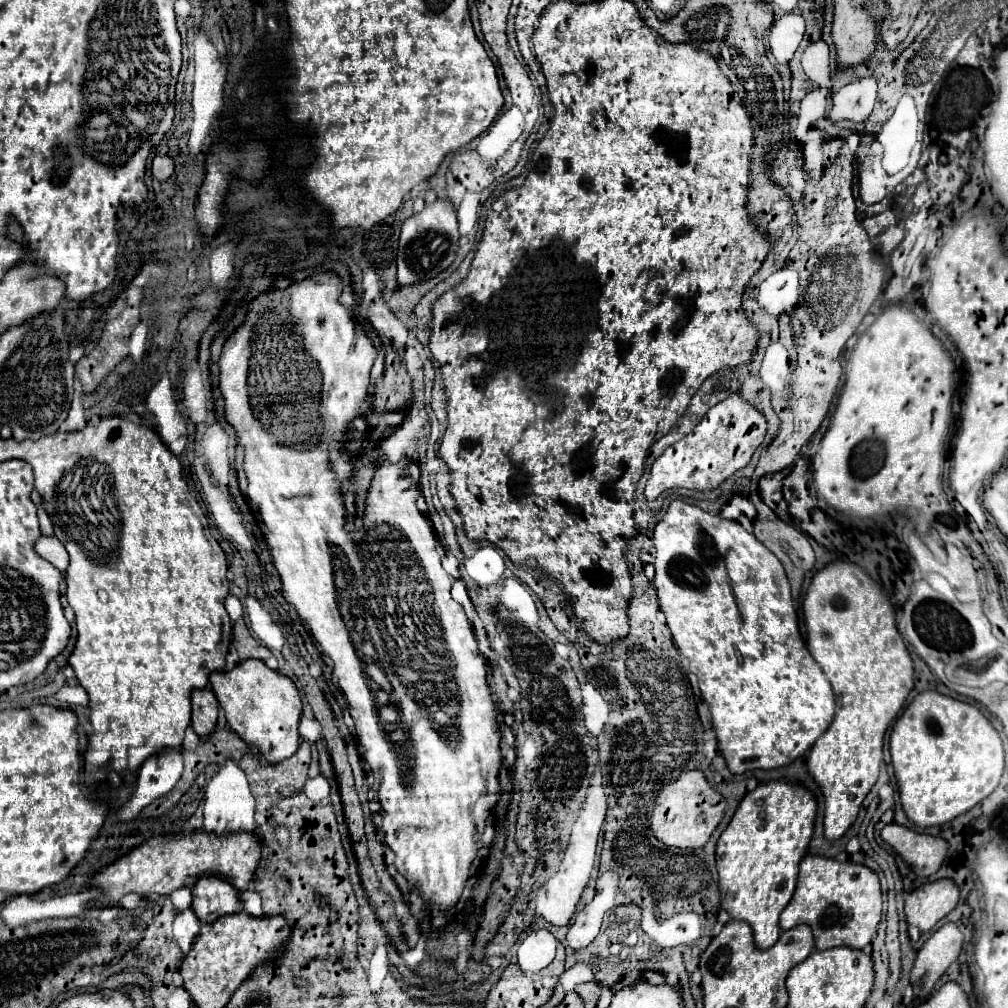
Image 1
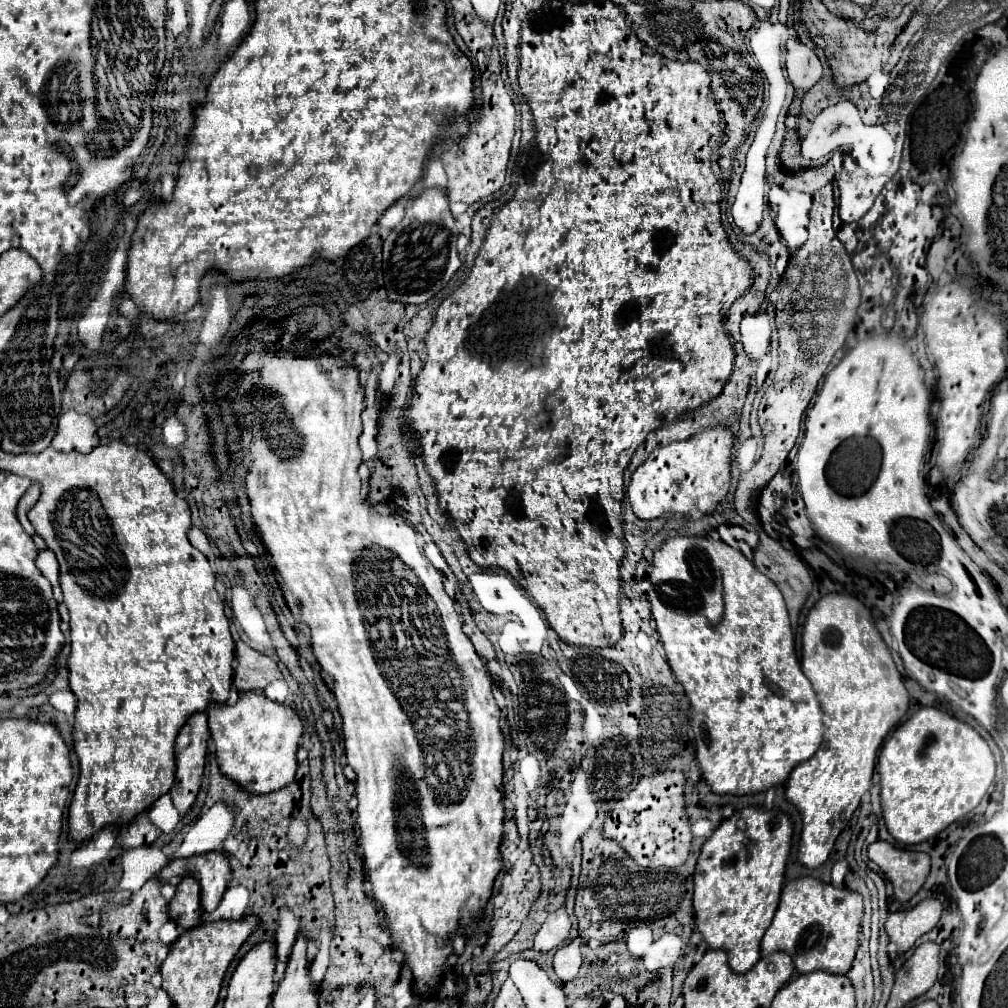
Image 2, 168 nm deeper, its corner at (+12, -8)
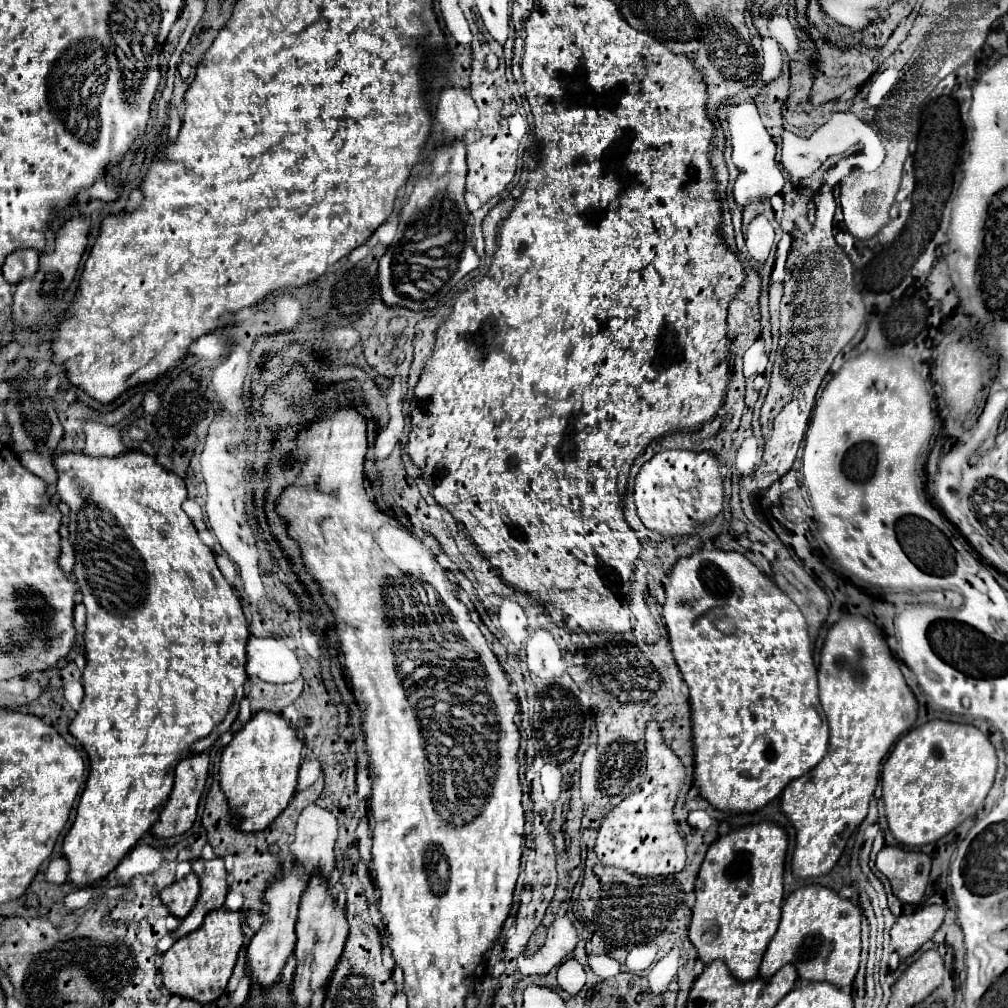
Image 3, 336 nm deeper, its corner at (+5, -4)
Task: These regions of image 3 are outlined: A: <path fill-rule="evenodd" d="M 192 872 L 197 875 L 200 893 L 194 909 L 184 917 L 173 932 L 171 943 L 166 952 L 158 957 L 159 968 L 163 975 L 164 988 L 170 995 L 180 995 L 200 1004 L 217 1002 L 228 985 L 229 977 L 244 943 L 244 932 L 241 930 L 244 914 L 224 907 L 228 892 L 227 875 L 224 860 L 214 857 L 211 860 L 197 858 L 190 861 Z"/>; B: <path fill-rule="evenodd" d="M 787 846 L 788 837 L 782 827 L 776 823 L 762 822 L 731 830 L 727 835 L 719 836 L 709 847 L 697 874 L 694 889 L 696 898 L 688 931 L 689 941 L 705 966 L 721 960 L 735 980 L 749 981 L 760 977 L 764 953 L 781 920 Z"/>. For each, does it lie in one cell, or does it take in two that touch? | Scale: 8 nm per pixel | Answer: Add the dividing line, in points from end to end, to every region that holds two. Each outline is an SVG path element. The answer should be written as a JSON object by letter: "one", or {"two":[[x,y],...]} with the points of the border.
{"A":{"two":[[223,906],[213,908],[197,928],[171,941]]},"B":"one"}

